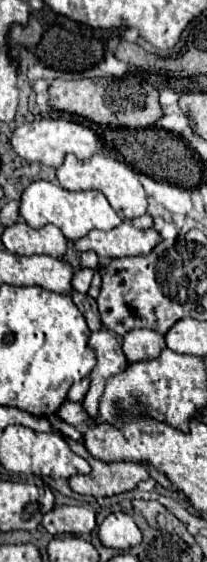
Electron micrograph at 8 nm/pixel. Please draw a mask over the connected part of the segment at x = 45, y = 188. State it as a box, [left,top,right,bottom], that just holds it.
[19,181,123,241]

